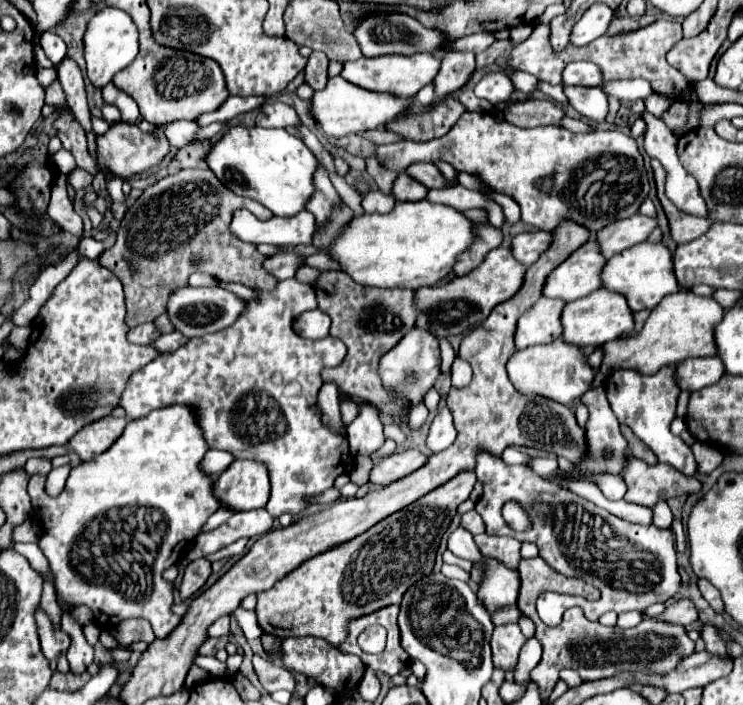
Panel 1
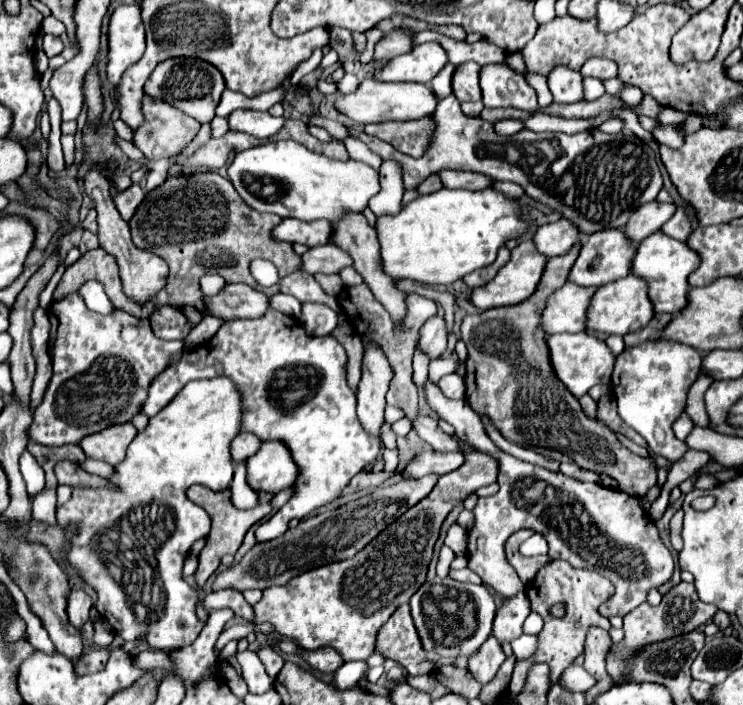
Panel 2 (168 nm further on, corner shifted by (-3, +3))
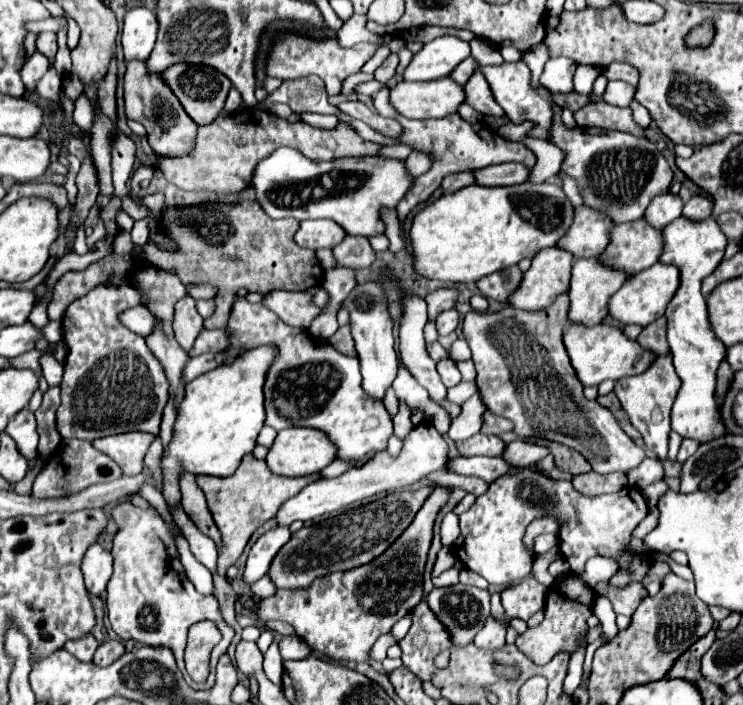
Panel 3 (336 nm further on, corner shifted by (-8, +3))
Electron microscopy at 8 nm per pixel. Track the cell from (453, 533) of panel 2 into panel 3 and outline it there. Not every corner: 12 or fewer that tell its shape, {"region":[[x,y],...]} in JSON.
{"region":[[447,512],[441,522],[441,542],[459,536],[459,518]]}

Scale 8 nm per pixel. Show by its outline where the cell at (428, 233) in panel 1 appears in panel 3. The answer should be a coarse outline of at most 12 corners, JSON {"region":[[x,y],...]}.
{"region":[[561,184],[467,186],[413,218],[421,276],[471,284],[557,246]]}

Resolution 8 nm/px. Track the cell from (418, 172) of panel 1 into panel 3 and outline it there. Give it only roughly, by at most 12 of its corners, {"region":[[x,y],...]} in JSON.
{"region":[[517,162],[475,172],[481,186],[523,184],[531,168]]}

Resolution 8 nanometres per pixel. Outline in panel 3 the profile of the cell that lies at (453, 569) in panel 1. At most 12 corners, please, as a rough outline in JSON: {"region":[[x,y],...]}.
{"region":[[467,568],[460,571],[459,581],[487,589],[489,583]]}

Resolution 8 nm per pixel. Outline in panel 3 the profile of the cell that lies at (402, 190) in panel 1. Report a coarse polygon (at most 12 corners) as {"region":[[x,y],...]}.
{"region":[[473,172],[449,174],[441,188],[457,192],[475,184]]}

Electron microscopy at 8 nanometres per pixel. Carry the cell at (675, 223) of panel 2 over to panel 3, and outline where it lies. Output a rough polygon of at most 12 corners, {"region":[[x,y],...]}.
{"region":[[693,196],[683,216],[695,222],[709,218],[709,196]]}

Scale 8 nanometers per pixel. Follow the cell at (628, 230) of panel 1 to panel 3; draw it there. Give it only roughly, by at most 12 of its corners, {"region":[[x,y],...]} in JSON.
{"region":[[661,194],[649,204],[645,218],[663,230],[683,212],[677,194]]}

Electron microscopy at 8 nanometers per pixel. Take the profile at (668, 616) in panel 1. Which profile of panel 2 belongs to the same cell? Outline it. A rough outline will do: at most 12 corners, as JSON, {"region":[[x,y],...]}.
{"region":[[680,582],[658,606],[624,616],[606,670],[622,684],[624,658],[650,642],[704,626],[718,612]]}

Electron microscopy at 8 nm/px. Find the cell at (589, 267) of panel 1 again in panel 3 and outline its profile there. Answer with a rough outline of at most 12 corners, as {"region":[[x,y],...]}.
{"region":[[617,224],[601,254],[637,274],[659,262],[663,230]]}

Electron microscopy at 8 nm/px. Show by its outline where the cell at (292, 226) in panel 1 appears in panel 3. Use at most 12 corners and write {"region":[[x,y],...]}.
{"region":[[305,220],[295,234],[303,248],[335,248],[347,232],[333,220]]}

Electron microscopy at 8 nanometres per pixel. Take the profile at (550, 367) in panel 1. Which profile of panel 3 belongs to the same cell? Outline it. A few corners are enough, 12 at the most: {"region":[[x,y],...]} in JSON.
{"region":[[569,324],[583,386],[645,372],[657,358],[621,328]]}

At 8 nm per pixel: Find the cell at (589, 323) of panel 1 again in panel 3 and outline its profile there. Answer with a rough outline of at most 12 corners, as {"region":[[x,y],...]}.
{"region":[[657,262],[625,280],[609,300],[623,324],[647,326],[665,314],[679,268]]}

